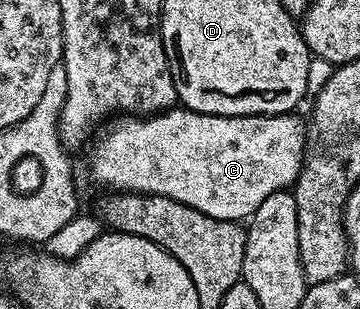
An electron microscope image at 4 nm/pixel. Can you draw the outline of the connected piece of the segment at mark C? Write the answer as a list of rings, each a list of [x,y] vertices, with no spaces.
[[[178,105],[160,115],[117,117],[104,128],[106,131],[89,151],[89,175],[105,187],[101,189],[113,193],[171,197],[171,201],[199,209],[207,217],[245,221],[271,193],[292,188],[297,181],[307,154],[307,127],[295,116],[204,115]]]

